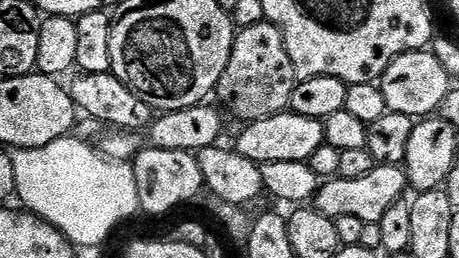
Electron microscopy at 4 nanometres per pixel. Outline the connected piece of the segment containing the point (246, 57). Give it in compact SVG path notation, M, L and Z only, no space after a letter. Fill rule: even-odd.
M265 19L262 23L254 23L254 27L239 30L233 36L230 63L226 63L222 79L218 79L214 97L221 101L219 104L225 110L228 108L234 116L241 117L241 122L257 121L288 109L297 80L282 31Z

